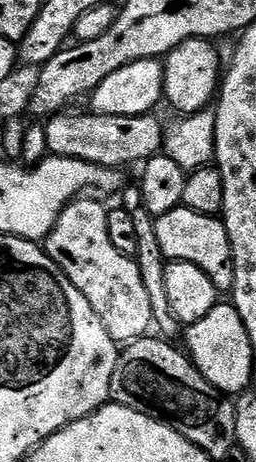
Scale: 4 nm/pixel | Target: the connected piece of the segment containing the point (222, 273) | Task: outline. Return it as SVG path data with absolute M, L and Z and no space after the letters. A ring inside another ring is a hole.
M185 205L178 206L173 212L165 212L155 219L157 244L161 244L164 259L173 262L197 264L209 280L220 292L231 292L235 289L235 265L233 264L233 248L229 244L229 232L225 228L222 217L205 216L201 212L193 212Z

